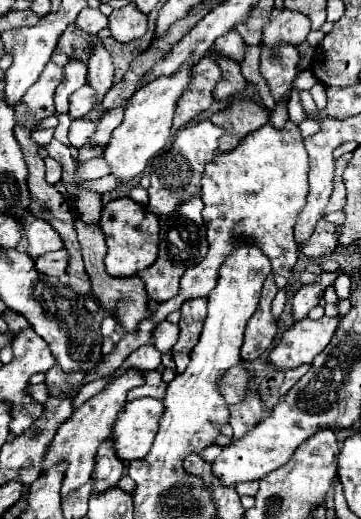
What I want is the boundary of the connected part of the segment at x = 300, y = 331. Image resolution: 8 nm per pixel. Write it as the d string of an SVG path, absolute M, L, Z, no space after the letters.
M325 316L321 320L303 318L295 322L281 336L281 342L271 350L269 360L275 364L277 370L289 370L313 362L315 356L319 356L331 342L339 322L341 316Z

